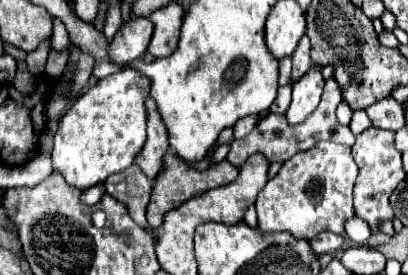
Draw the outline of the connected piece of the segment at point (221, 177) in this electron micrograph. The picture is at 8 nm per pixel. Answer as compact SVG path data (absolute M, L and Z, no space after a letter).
M167 153L165 155L165 169L163 169L163 175L157 177L155 185L153 185L153 193L151 193L151 201L149 201L149 207L147 207L147 221L151 227L161 227L163 225L163 215L167 211L171 211L173 207L179 207L181 203L189 201L191 197L195 195L201 195L209 189L215 189L215 187L221 187L221 185L229 185L231 181L237 179L239 175L239 167L227 163L227 161L221 161L221 163L215 163L211 165L209 169L205 171L197 171L193 167L189 167L181 157L177 157L175 153Z

